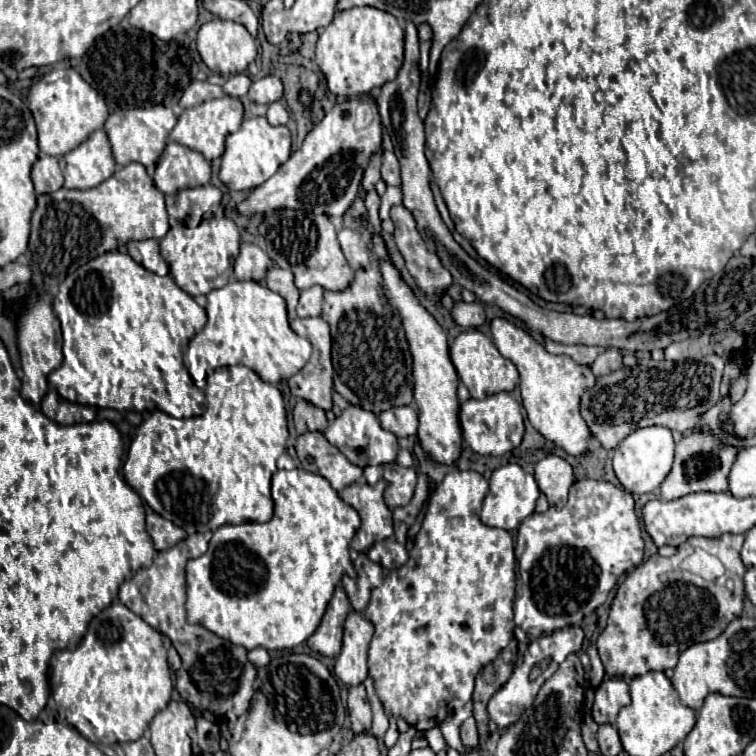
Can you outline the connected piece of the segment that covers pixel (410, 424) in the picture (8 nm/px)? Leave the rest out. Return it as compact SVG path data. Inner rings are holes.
M394 407L378 415L380 425L394 433L396 437L410 437L416 435L418 429L418 413L414 407Z

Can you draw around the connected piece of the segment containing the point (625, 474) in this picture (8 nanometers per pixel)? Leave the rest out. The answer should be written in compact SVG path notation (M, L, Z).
M668 427L636 429L614 449L614 457L612 457L614 473L620 485L628 493L652 493L654 489L658 489L660 483L670 473L672 461L674 461L674 439Z

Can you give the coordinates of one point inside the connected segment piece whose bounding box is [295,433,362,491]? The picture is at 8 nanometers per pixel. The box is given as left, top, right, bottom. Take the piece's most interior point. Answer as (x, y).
(316, 455)

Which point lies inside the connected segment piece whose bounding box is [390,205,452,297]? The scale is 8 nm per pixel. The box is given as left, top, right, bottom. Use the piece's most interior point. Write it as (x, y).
(432, 278)

